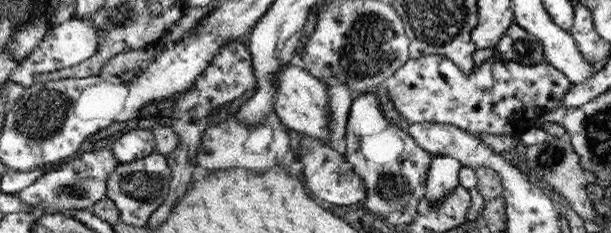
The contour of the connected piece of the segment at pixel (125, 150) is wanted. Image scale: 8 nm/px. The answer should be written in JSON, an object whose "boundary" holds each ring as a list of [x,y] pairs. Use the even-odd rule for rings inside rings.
{"boundary":[[[134,129],[122,134],[110,146],[110,150],[120,163],[129,163],[156,152],[155,144],[155,135],[151,129]]]}

